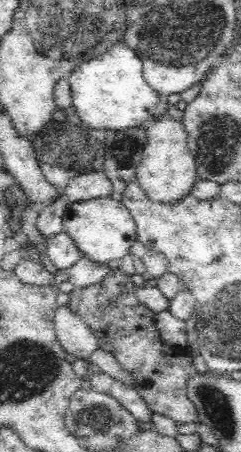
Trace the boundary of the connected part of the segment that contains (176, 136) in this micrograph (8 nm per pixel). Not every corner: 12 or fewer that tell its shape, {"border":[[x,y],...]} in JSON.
{"border":[[182,122],[143,130],[136,183],[151,202],[185,198],[198,177]]}

